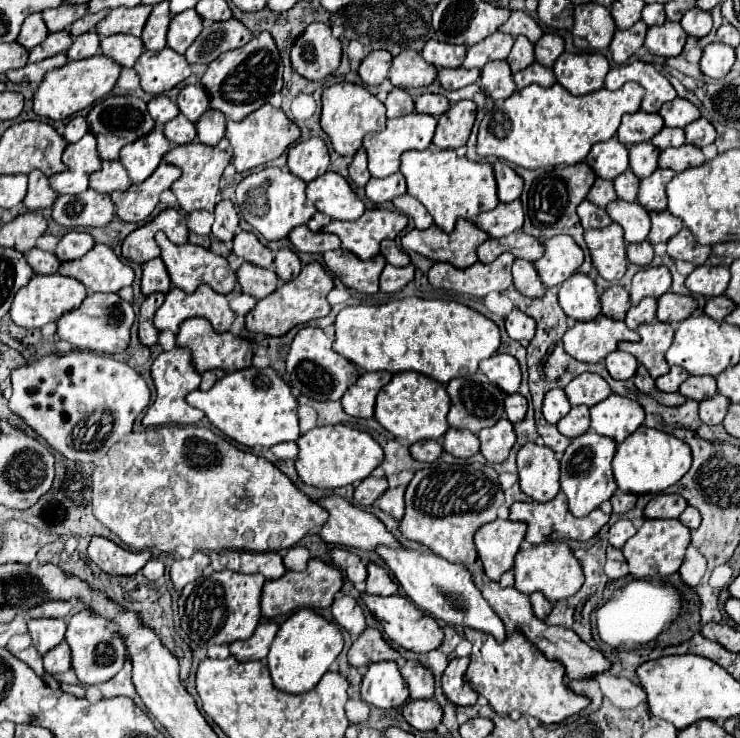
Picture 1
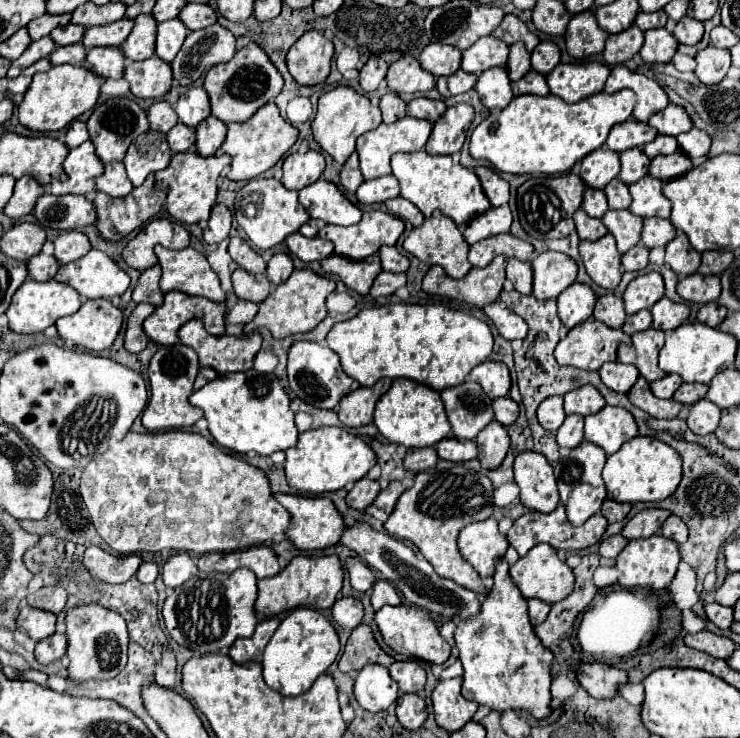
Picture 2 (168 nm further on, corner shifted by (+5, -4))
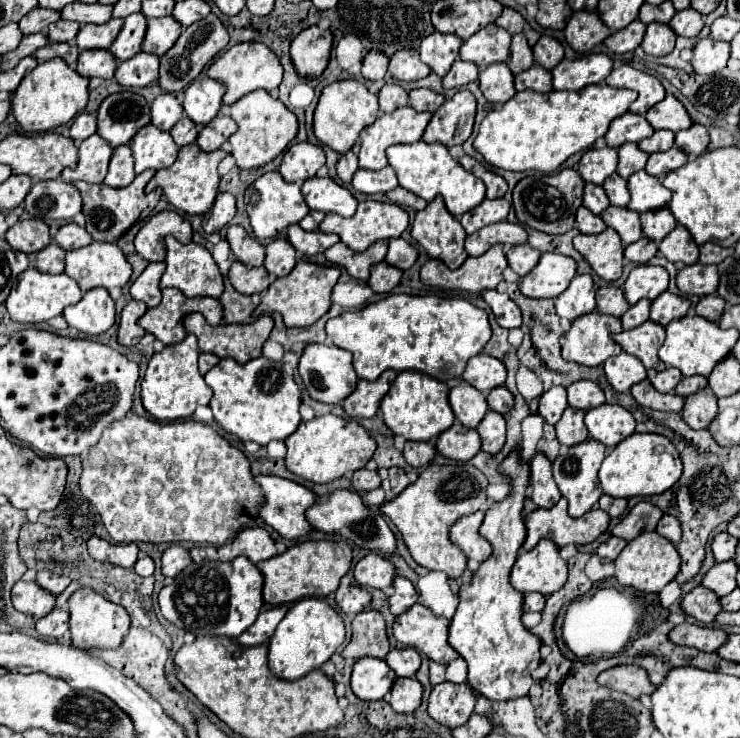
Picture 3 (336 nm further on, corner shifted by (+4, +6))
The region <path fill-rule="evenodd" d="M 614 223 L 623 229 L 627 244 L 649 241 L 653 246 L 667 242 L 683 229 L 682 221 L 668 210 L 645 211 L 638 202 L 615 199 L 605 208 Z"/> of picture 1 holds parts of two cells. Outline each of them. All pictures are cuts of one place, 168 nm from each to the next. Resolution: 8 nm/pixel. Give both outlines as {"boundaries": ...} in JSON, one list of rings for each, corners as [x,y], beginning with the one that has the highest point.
{"boundaries":[[[[615,199],[605,208],[614,223],[623,229],[623,238],[627,244],[642,243],[647,240],[651,228],[649,212],[638,202]]],[[[668,210],[651,211],[649,216],[651,228],[647,235],[647,241],[653,246],[661,242],[667,242],[683,229],[679,217],[675,217]]]]}

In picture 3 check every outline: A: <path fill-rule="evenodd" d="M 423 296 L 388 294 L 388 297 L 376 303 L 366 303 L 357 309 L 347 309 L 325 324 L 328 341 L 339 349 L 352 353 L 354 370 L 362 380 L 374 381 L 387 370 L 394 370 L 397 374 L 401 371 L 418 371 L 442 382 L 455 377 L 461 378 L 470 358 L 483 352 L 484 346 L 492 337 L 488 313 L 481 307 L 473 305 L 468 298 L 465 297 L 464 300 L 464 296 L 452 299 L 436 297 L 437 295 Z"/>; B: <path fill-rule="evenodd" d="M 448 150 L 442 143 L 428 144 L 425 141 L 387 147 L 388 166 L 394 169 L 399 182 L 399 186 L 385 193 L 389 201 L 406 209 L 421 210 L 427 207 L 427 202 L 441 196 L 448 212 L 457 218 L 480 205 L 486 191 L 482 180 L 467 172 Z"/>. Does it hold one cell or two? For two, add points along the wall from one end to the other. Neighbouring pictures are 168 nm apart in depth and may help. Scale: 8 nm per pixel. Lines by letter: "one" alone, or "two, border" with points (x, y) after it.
A: one
B: two, border (399, 186), (408, 188), (421, 196), (426, 202)

